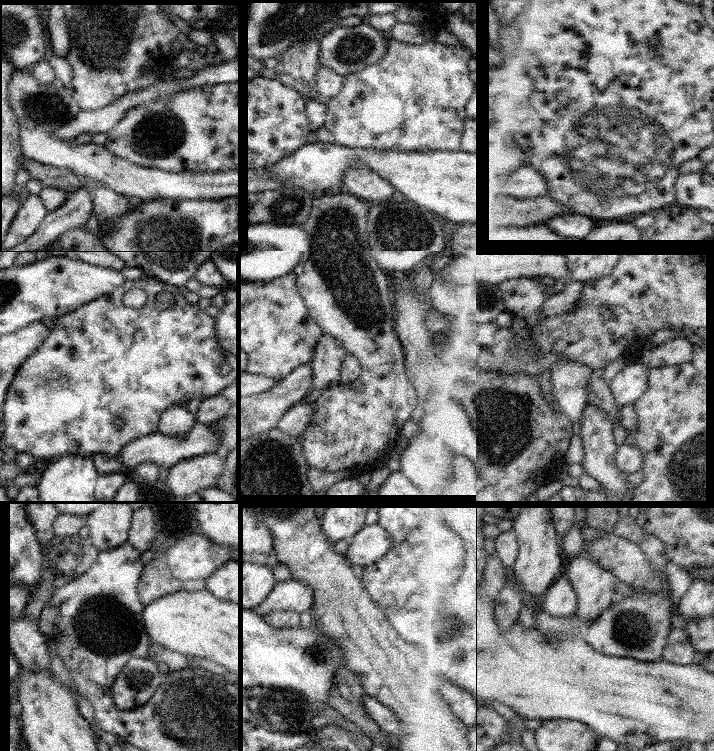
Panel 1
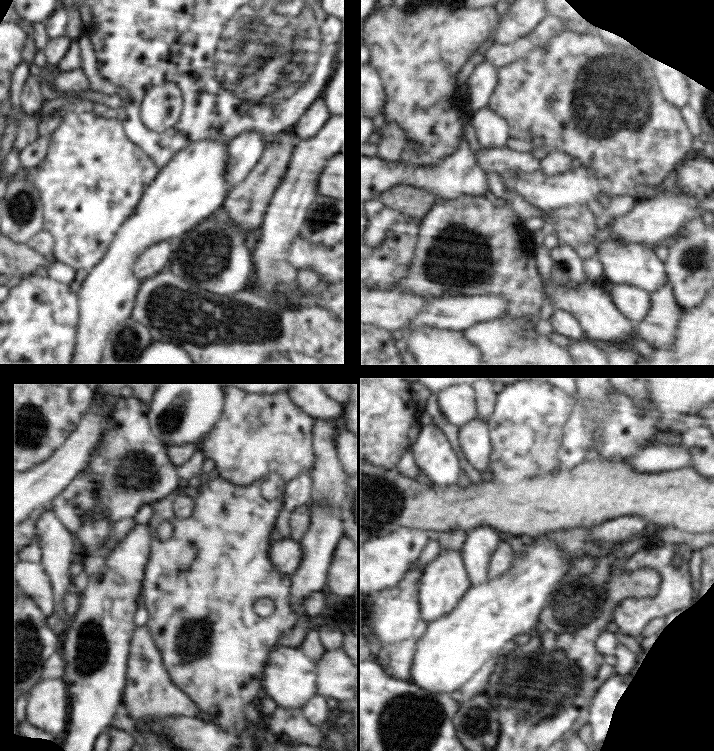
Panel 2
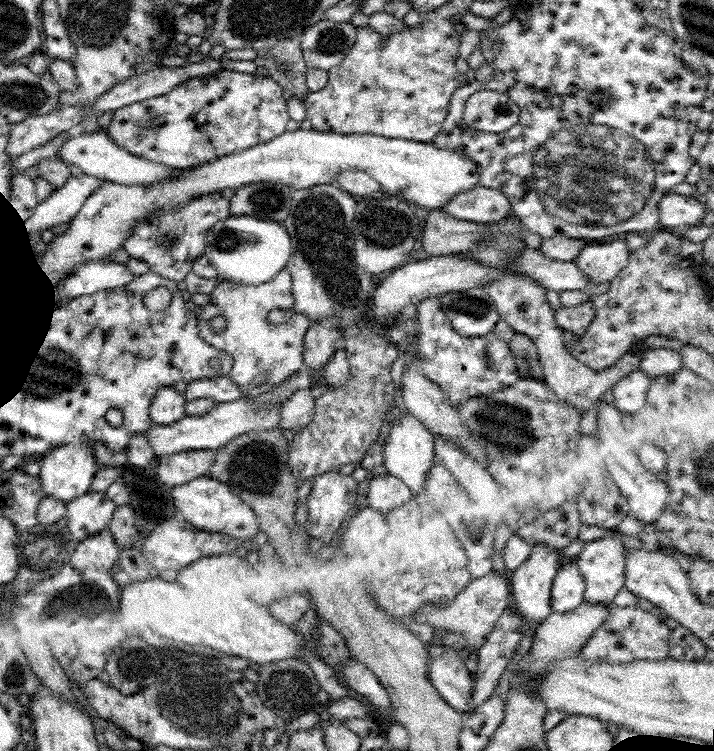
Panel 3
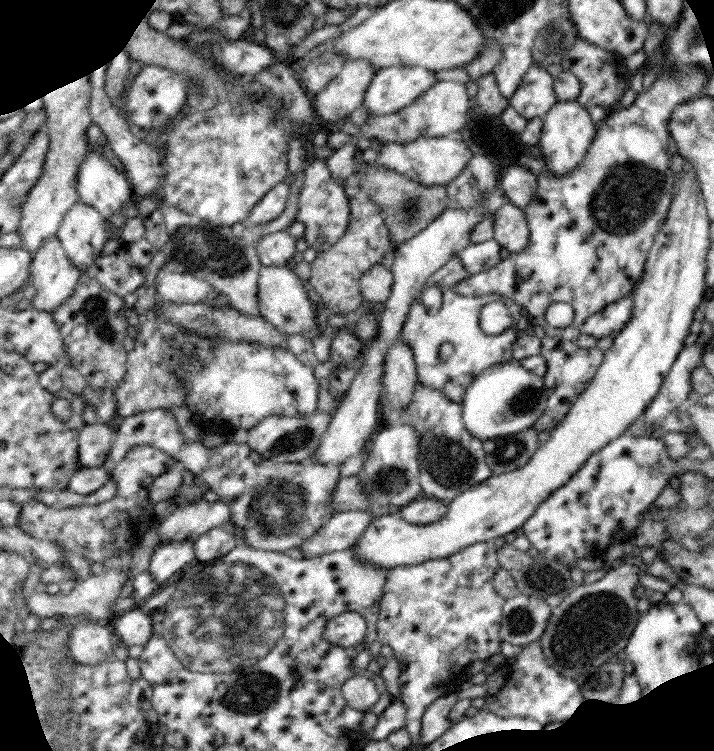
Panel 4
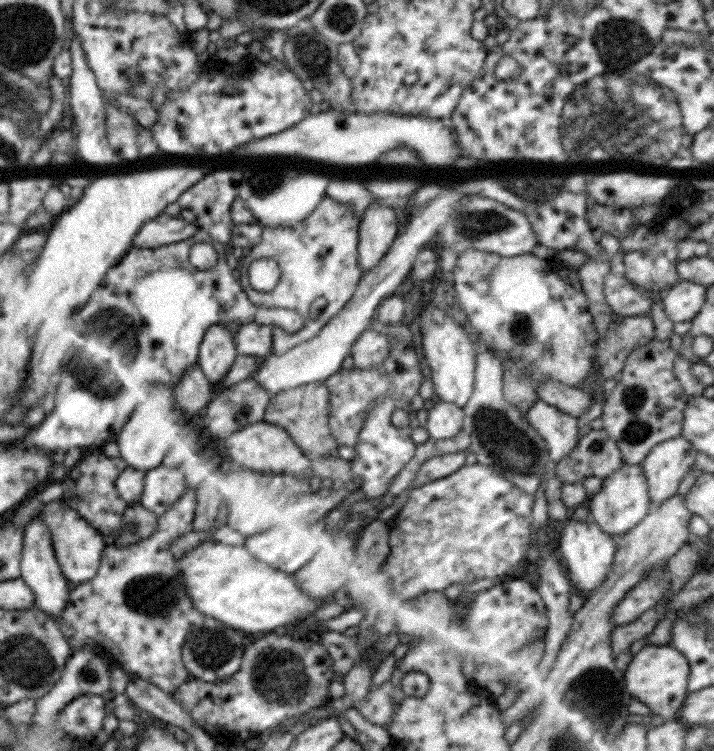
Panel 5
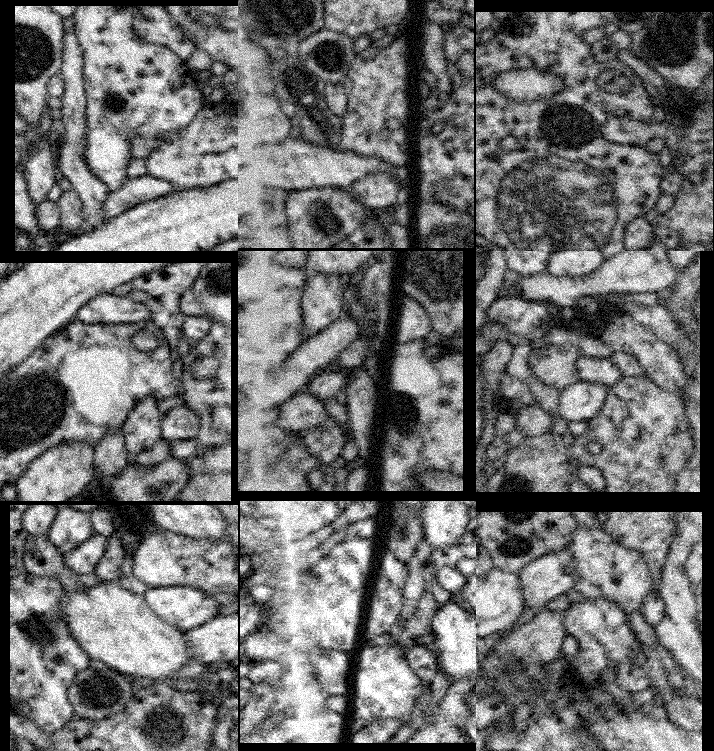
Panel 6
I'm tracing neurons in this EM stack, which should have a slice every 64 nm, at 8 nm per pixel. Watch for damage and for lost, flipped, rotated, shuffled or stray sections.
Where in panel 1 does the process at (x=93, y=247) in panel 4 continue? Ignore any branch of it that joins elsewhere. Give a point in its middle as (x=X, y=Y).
(x=559, y=601)

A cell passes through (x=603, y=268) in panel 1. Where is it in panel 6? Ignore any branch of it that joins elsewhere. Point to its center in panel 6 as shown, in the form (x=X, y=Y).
(x=579, y=261)

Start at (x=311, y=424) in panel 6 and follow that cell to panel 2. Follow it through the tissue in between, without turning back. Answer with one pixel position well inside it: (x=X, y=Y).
(x=352, y=451)

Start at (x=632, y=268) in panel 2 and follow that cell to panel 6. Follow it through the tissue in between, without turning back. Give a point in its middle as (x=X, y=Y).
(x=546, y=577)

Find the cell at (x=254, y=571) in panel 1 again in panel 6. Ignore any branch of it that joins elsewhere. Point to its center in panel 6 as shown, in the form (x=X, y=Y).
(x=185, y=608)

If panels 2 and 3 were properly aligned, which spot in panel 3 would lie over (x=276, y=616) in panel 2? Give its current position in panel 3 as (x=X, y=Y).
(x=111, y=432)

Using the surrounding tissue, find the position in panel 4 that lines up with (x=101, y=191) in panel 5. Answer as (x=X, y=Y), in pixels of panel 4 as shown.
(x=675, y=336)

